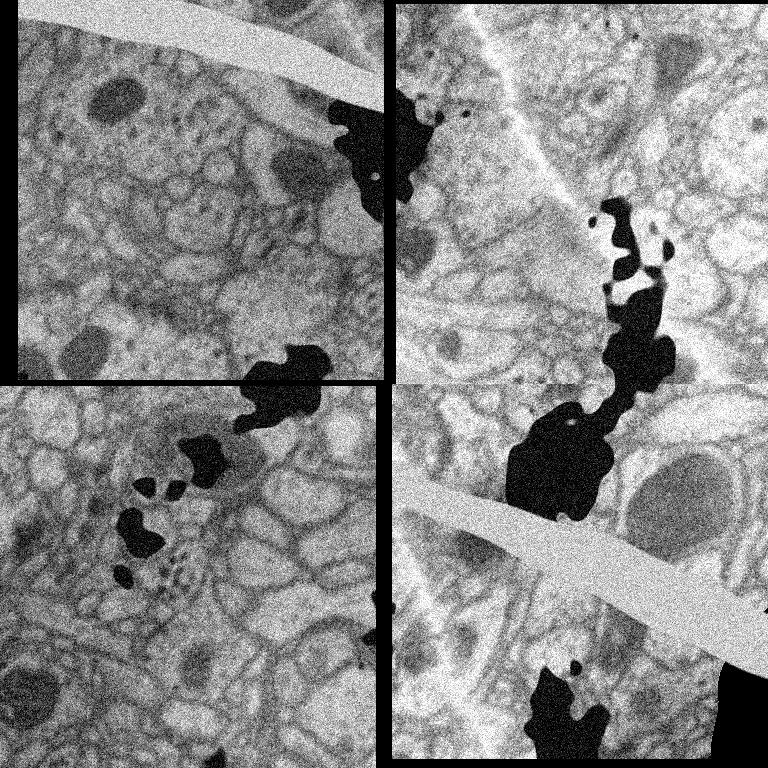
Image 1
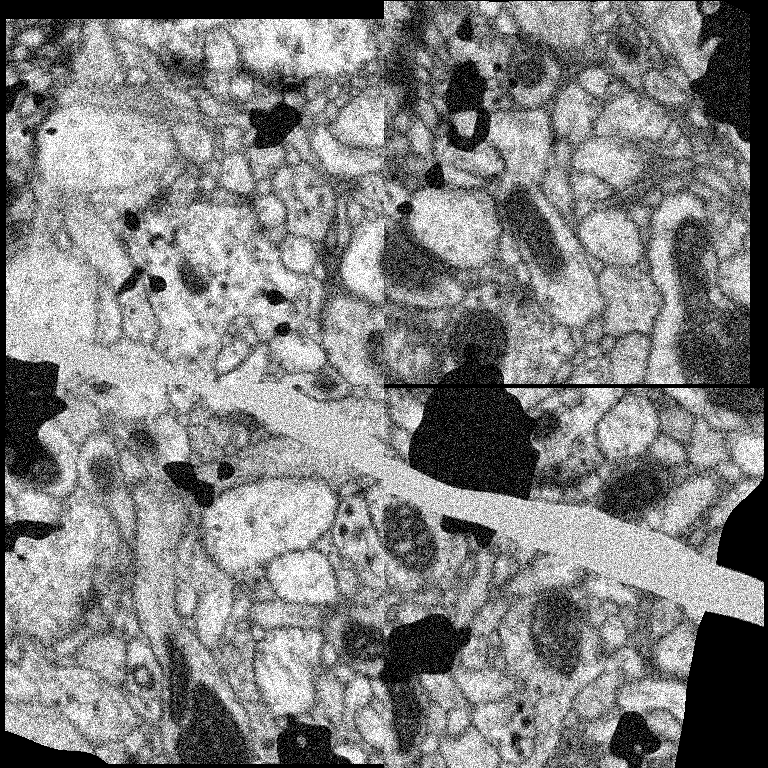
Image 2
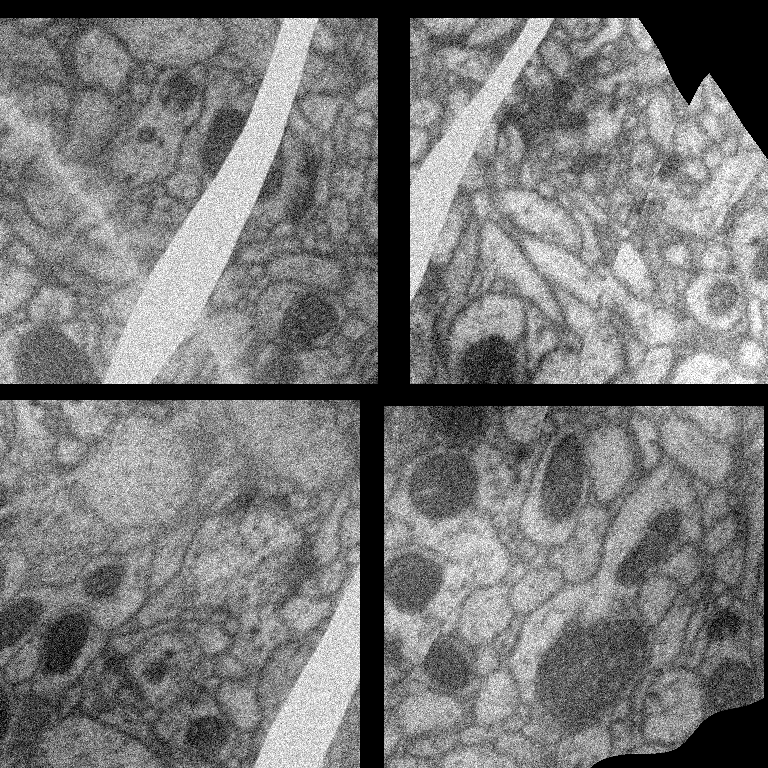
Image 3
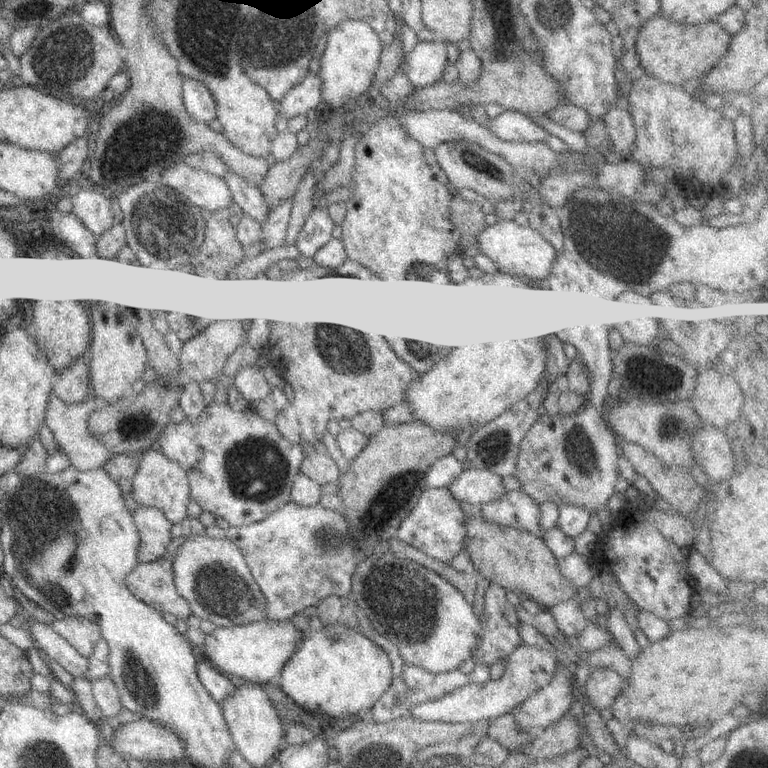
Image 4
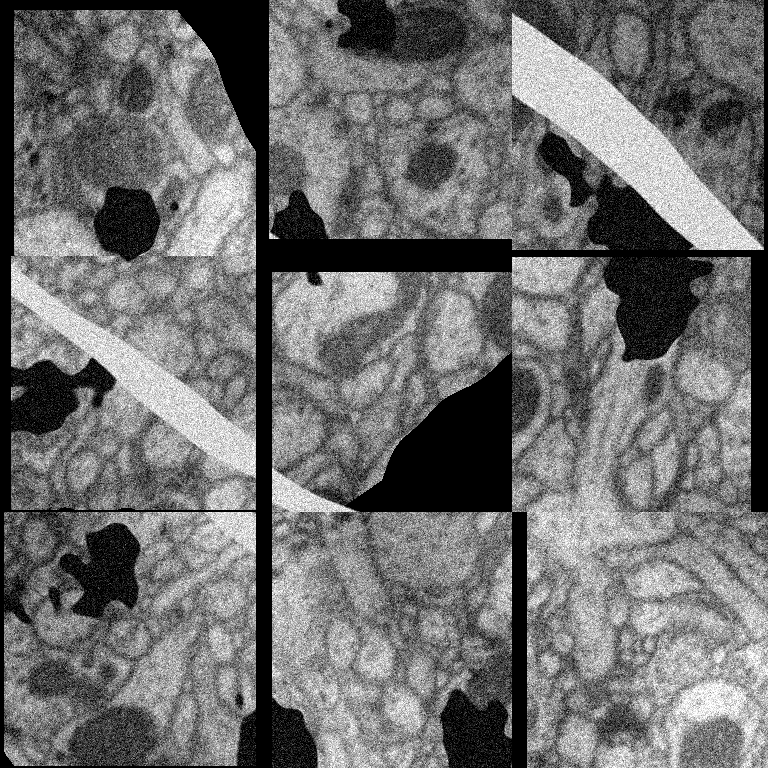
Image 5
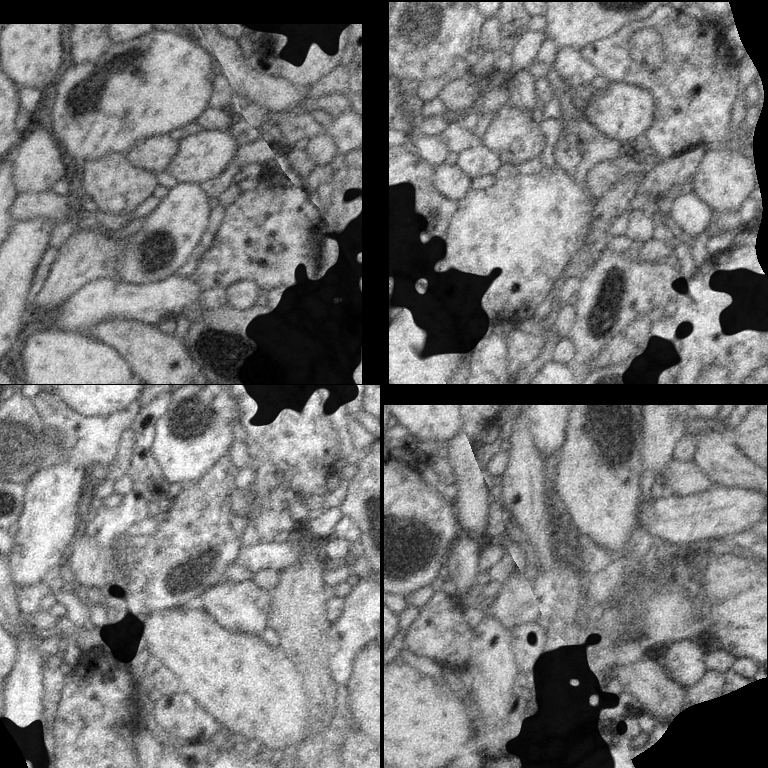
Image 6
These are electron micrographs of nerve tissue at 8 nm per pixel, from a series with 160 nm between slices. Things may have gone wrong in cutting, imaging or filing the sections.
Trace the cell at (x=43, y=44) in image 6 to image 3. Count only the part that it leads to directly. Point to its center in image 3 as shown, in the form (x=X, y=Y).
(x=674, y=712)

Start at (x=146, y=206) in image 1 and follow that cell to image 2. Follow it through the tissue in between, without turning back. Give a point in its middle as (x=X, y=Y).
(x=265, y=156)

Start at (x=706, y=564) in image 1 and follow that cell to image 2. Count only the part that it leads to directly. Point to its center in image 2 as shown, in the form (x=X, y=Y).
(x=743, y=278)

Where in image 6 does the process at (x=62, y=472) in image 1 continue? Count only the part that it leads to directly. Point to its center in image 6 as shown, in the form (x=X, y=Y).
(x=691, y=215)

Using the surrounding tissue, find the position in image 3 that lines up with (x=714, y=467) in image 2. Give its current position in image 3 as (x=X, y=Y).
(x=492, y=706)

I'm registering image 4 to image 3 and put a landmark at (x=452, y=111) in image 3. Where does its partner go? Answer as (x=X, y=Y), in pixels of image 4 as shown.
(x=615, y=726)

